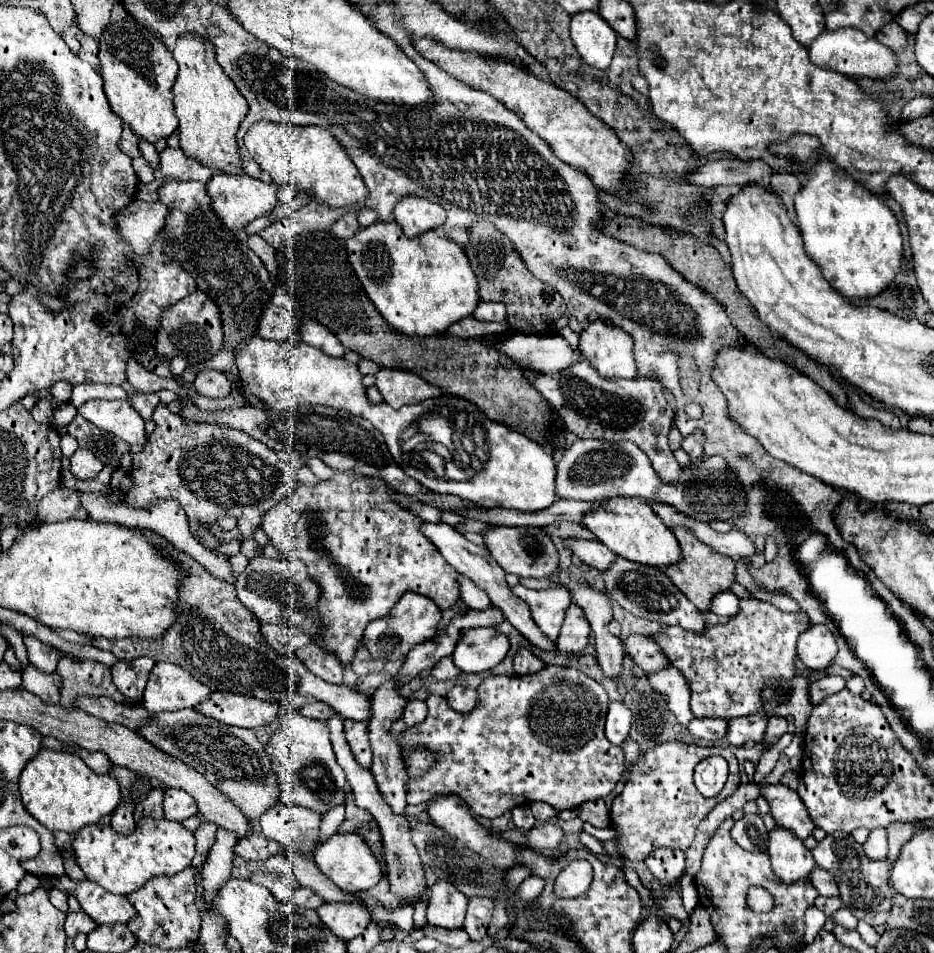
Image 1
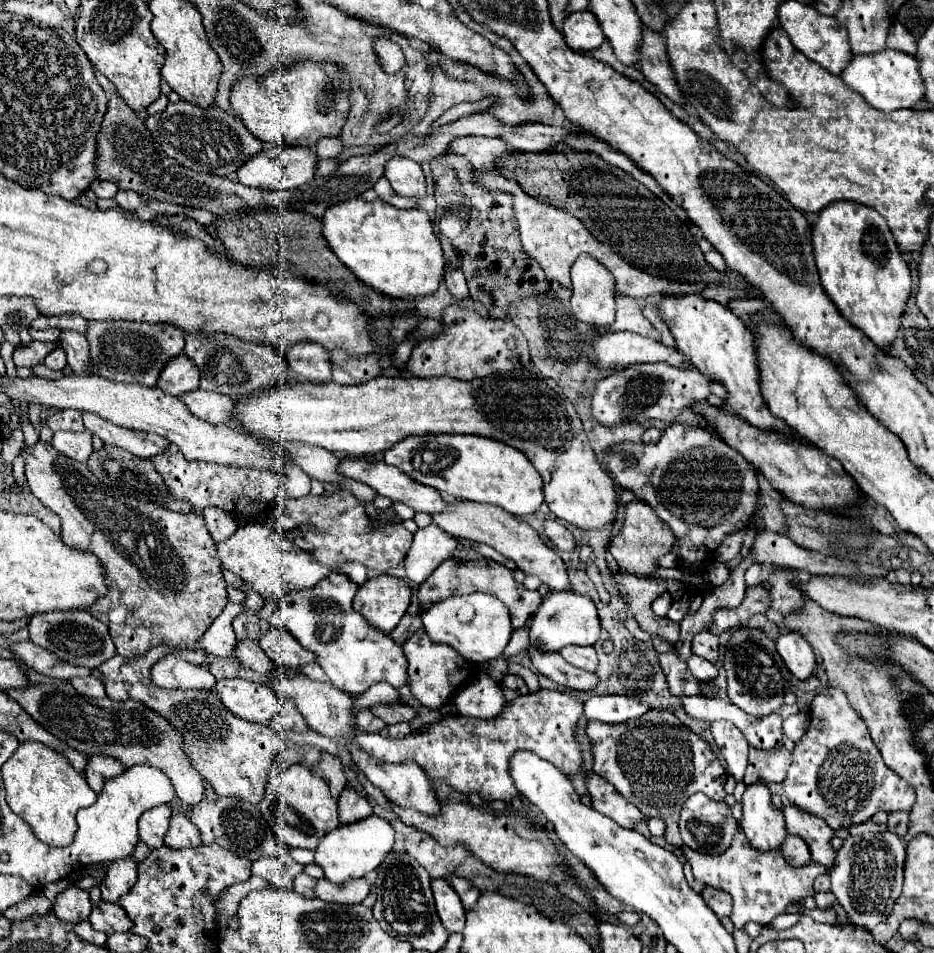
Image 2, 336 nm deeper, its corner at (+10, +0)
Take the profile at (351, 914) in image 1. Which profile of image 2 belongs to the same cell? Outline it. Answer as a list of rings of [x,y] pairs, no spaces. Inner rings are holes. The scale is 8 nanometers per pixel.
[[[324,878],[324,880],[318,880],[316,884],[316,896],[324,902],[336,902],[336,904],[362,904],[368,892],[370,892],[370,886],[366,884],[366,880],[332,884]]]

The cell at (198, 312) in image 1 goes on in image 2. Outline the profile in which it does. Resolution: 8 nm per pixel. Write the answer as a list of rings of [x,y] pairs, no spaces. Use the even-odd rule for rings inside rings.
[[[128,320],[90,322],[86,338],[90,342],[92,362],[100,376],[112,382],[134,382],[148,388],[156,386],[166,362],[180,356],[186,344],[186,332],[172,324],[144,324]]]

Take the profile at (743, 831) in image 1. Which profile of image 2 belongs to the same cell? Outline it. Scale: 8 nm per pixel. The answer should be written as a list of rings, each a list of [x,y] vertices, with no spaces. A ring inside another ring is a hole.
[[[694,794],[686,800],[682,806],[682,816],[680,816],[680,834],[686,846],[690,846],[696,852],[706,852],[706,854],[722,854],[732,838],[740,832],[738,820],[732,816],[732,808],[726,802],[716,802],[704,794]]]

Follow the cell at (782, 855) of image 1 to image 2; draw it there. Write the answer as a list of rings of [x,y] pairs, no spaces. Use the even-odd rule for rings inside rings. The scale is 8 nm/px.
[[[750,784],[742,796],[742,808],[744,808],[744,814],[742,814],[740,824],[742,824],[742,832],[746,834],[748,842],[760,852],[778,850],[782,846],[782,842],[786,840],[788,832],[784,828],[784,814],[780,808],[776,808],[772,804],[770,790],[766,788],[766,784]]]

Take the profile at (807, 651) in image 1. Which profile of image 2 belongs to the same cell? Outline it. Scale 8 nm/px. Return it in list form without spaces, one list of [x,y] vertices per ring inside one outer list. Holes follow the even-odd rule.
[[[786,632],[776,640],[776,648],[778,654],[782,656],[786,668],[798,678],[798,680],[806,680],[808,676],[812,676],[814,668],[816,668],[816,660],[814,660],[814,650],[808,644],[808,640],[800,634],[800,632]]]

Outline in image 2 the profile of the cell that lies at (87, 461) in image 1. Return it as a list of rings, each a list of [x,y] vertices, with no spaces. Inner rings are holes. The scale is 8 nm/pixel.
[[[56,432],[52,438],[52,446],[76,460],[76,462],[86,462],[88,456],[92,454],[92,434],[90,432]]]

